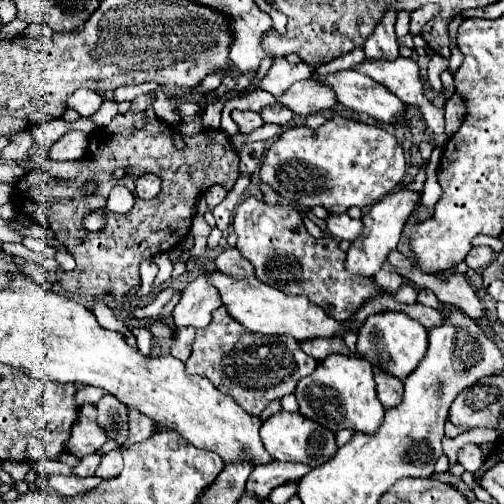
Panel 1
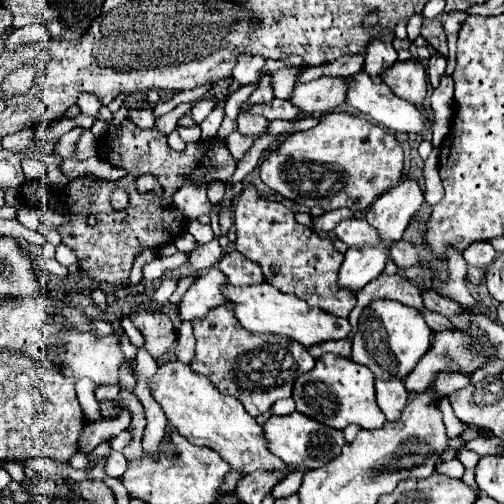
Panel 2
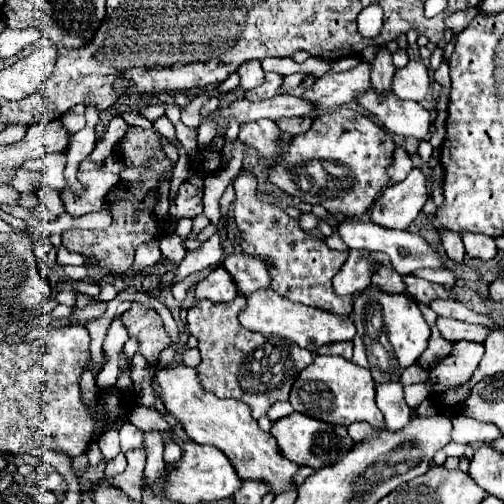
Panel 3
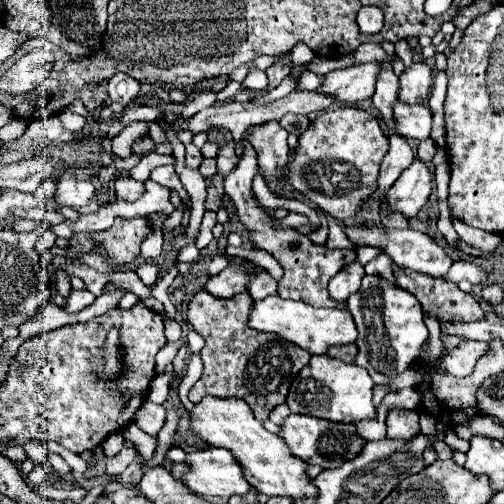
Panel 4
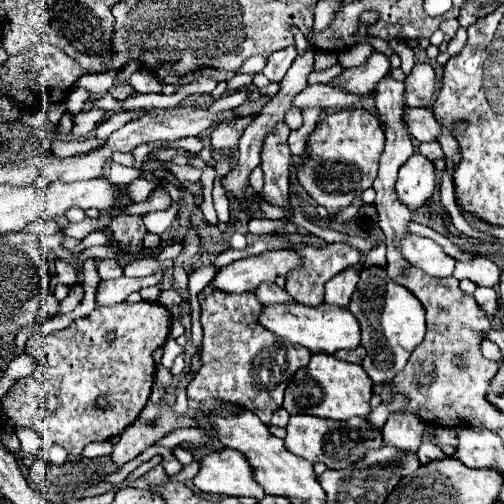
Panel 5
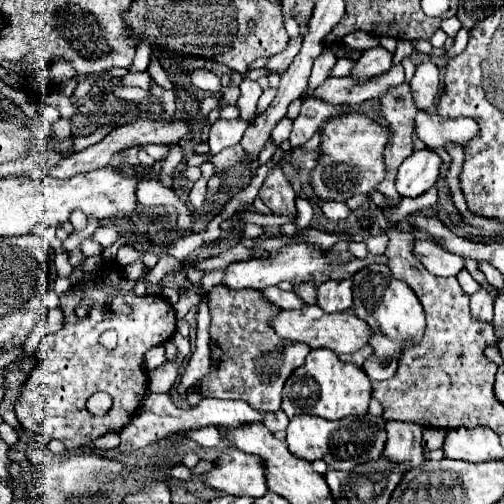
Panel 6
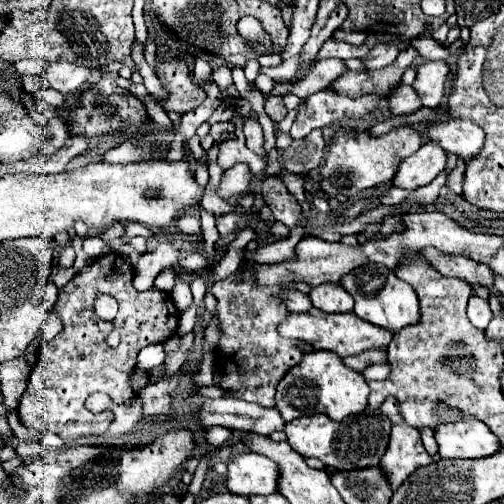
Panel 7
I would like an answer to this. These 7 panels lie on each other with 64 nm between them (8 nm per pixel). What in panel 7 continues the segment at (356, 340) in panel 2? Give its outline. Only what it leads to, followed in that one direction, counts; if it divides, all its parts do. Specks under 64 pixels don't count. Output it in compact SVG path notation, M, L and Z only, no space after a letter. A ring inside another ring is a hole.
M364 264L360 268L354 268L352 272L348 272L348 276L340 278L340 286L344 286L348 294L354 298L356 316L392 332L400 332L400 328L414 324L420 316L418 296L414 288L408 282L400 280L390 268L384 268L380 264ZM376 364L376 366L370 366L368 370L364 370L362 372L362 376L364 376L364 380L384 380L386 376L388 376L388 364Z

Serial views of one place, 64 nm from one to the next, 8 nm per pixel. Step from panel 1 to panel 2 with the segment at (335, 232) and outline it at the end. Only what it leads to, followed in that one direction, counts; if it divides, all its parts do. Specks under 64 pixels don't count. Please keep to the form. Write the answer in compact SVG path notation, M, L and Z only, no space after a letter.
M350 218L350 220L342 220L336 228L334 228L336 236L346 242L348 246L376 246L378 242L382 242L380 234L376 232L376 228L372 228L364 218Z

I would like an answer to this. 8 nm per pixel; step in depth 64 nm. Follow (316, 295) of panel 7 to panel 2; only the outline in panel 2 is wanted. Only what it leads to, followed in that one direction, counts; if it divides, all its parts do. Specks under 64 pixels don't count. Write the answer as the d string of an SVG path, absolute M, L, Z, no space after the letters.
M348 248L338 272L338 286L346 290L360 290L378 274L382 274L388 252L386 248Z

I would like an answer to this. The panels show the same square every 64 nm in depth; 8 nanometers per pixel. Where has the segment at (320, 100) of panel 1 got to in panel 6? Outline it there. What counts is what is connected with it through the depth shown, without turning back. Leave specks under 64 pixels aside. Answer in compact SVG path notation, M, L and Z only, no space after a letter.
M382 46L364 50L352 70L352 76L358 76L358 78L378 76L382 72L388 72L388 68L392 66L392 60L394 60L394 54Z

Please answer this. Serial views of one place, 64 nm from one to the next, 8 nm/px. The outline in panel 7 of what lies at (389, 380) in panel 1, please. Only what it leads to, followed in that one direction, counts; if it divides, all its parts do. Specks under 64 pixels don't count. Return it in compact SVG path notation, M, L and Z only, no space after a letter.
M408 424L392 426L388 452L384 454L384 460L380 460L380 470L386 474L392 492L396 492L416 468L430 462L432 458L422 446L418 428L412 428Z

